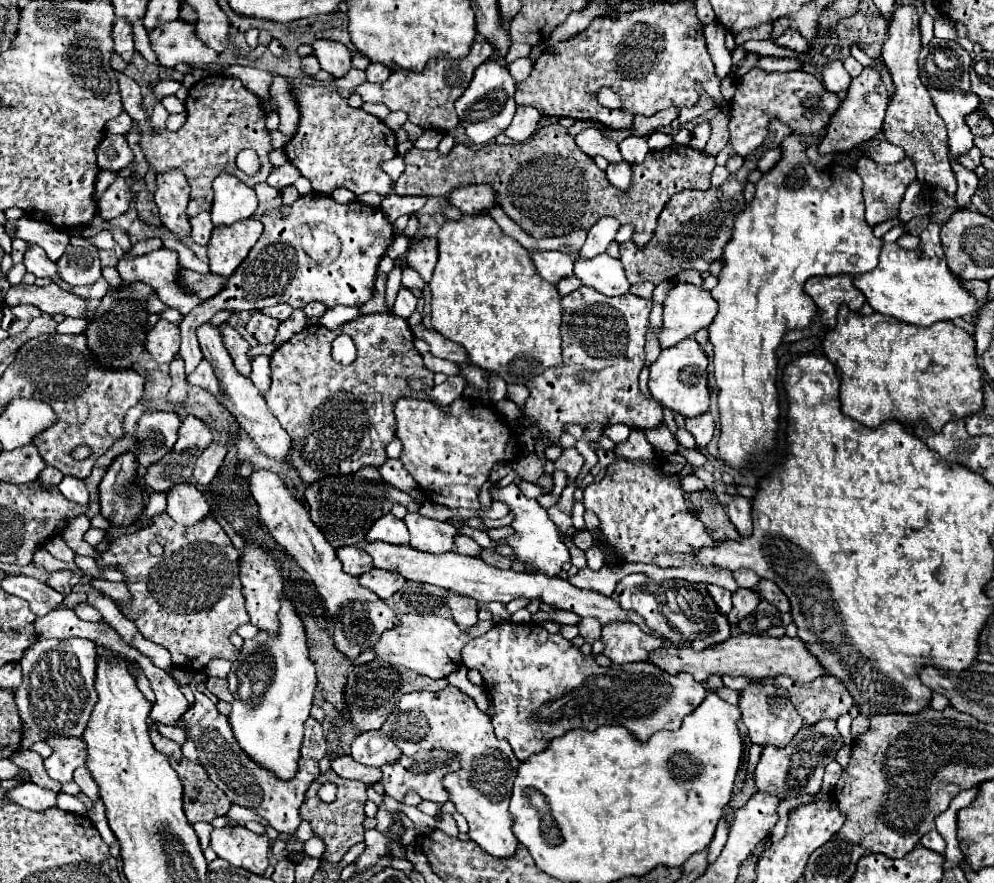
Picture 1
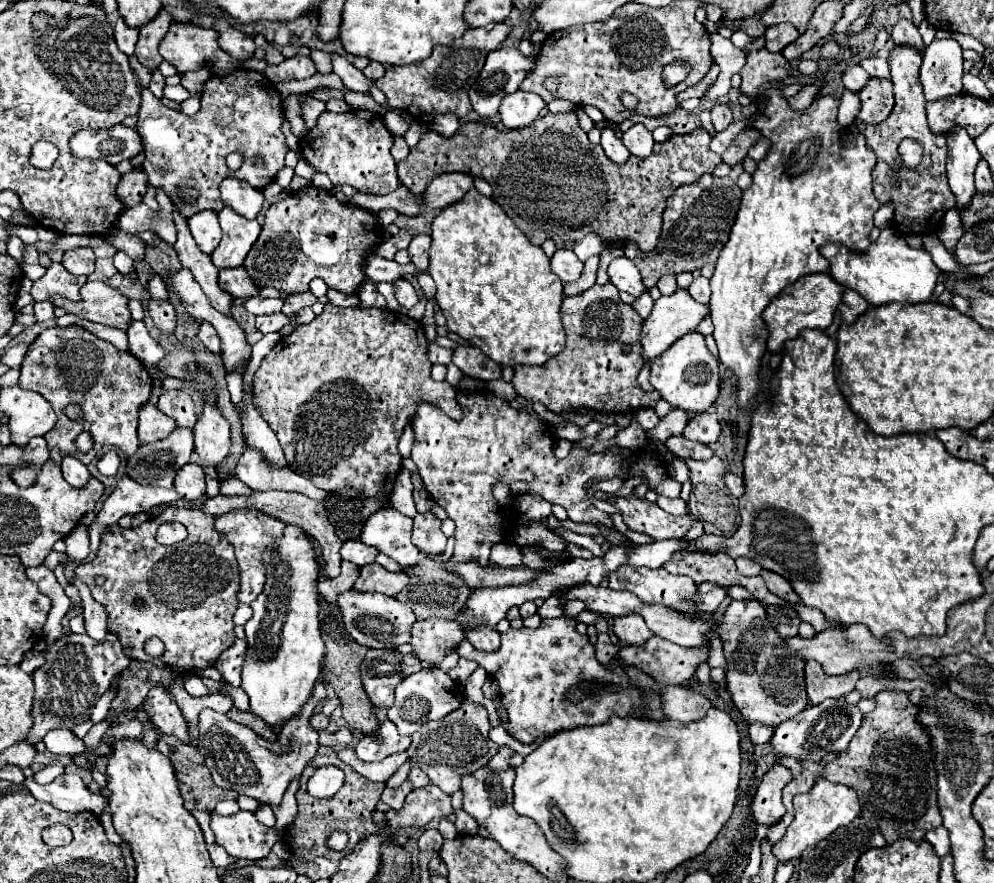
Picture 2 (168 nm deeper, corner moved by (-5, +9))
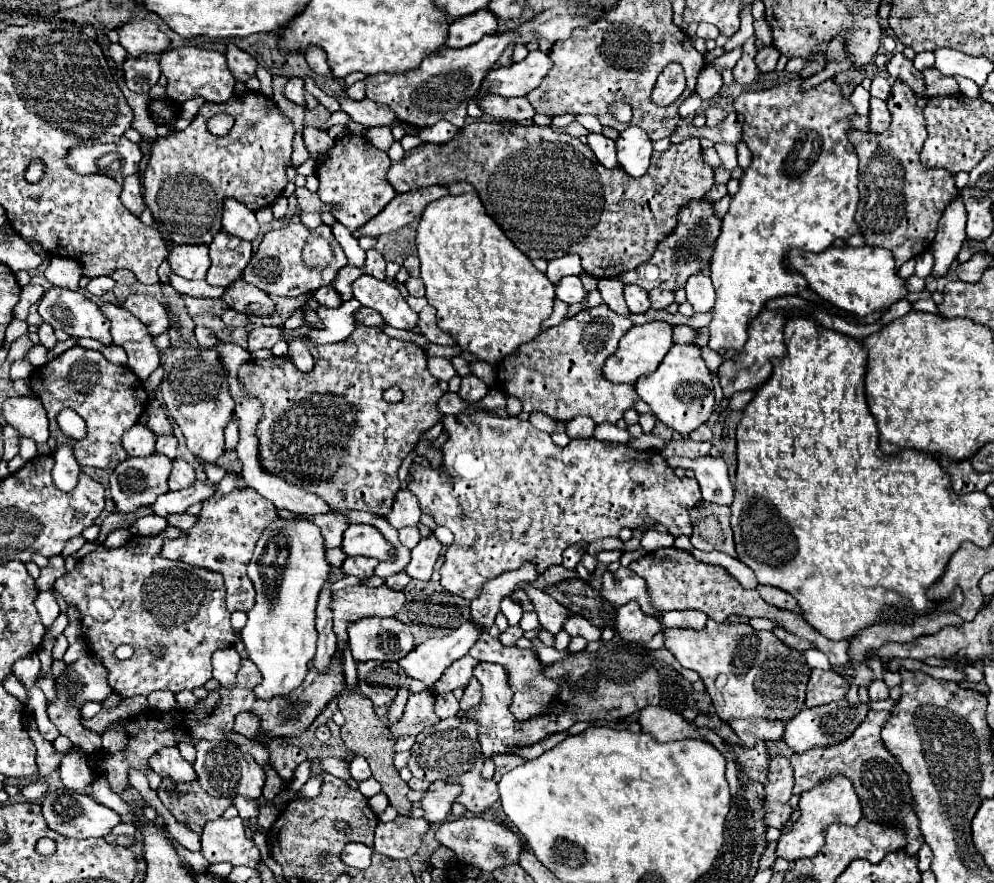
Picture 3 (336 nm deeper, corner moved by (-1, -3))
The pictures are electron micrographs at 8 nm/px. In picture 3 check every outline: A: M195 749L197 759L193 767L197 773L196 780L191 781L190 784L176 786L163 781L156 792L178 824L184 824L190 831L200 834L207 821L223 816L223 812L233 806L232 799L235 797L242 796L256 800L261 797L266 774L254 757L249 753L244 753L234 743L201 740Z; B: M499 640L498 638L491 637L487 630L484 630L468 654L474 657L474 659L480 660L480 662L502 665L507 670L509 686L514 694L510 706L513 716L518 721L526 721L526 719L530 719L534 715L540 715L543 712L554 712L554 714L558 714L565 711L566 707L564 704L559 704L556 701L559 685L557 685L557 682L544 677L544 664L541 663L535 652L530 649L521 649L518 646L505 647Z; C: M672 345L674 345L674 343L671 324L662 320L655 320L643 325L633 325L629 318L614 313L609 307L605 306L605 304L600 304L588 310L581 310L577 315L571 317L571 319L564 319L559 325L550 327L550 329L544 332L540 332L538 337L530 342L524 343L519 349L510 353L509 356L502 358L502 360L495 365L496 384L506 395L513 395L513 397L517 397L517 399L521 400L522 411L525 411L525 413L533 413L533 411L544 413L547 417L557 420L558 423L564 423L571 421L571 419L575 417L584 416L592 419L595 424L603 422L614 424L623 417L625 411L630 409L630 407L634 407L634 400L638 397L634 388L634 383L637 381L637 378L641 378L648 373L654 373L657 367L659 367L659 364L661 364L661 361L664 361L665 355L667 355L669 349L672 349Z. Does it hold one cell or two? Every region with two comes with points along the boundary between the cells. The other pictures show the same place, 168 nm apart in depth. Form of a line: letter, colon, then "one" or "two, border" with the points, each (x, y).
A: two, border (197, 779), (198, 784), (211, 795), (224, 796), (231, 800)
B: one
C: two, border (633, 325), (618, 341), (616, 349), (600, 368), (600, 373), (607, 380), (633, 386)

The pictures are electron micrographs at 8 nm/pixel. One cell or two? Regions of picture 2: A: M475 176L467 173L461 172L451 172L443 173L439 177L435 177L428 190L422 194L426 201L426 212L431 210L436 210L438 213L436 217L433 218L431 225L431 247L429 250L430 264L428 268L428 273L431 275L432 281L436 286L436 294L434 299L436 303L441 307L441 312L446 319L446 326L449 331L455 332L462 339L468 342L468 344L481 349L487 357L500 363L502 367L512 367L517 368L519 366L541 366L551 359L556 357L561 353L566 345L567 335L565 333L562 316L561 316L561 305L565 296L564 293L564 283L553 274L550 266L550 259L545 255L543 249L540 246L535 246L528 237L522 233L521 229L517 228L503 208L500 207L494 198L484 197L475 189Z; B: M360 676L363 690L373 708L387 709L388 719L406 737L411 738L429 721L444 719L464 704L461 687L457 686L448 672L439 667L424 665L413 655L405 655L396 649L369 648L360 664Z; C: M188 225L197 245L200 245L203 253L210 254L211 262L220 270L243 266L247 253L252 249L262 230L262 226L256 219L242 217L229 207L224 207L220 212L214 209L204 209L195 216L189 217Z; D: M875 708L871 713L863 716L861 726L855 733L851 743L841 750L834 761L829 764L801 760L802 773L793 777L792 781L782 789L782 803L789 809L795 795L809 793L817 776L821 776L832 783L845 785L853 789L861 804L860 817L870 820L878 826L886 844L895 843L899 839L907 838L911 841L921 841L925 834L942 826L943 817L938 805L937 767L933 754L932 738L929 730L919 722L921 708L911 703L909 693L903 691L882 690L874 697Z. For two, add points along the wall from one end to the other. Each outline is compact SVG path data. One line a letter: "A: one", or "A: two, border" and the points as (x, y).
A: two, border (474, 188), (471, 188), (458, 201), (452, 202), (438, 211)
B: two, border (425, 665), (420, 671), (409, 674), (396, 685), (393, 693), (393, 704), (388, 710)
C: two, border (218, 212), (217, 217), (221, 229), (221, 238), (218, 245), (209, 253)
D: one

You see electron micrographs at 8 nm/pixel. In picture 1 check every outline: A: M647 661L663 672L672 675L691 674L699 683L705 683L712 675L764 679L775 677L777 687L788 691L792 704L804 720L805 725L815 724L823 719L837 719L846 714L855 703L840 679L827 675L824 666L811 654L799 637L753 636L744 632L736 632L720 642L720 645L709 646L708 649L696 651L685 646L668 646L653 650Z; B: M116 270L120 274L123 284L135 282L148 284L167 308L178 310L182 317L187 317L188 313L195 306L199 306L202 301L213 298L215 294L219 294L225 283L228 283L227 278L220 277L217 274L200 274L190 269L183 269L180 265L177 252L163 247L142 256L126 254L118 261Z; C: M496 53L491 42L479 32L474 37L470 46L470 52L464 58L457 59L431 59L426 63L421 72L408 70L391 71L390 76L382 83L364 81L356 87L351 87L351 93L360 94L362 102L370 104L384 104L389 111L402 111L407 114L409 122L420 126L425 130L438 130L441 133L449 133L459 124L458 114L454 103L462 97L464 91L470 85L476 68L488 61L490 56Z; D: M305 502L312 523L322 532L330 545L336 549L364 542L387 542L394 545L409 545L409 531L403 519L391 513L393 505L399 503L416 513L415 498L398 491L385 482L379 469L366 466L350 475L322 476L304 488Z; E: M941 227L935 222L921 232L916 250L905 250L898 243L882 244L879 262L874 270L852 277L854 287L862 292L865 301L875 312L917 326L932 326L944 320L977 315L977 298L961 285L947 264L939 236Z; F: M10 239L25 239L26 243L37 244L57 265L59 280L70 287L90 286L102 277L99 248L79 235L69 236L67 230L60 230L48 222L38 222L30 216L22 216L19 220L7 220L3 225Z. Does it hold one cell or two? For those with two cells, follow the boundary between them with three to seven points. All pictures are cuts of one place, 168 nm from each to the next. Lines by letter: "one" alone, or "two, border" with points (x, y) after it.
A: two, border (826, 675), (816, 676), (811, 681), (800, 681), (790, 678), (785, 674), (775, 677)
B: two, border (182, 268), (179, 271), (180, 282), (203, 300)
C: one
D: two, border (390, 513), (385, 513), (371, 525), (365, 534), (365, 541)
E: one
F: two, border (69, 236), (67, 244), (56, 262)

